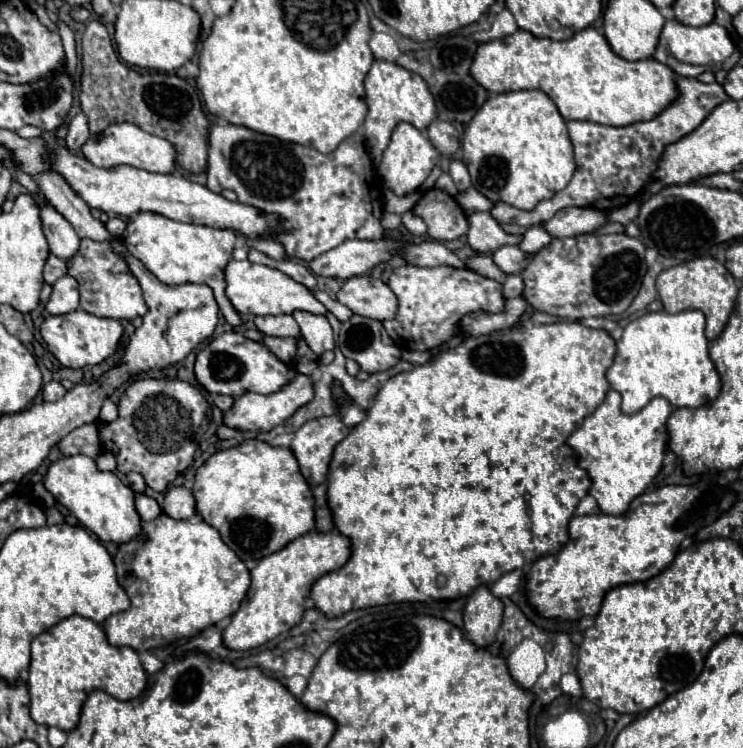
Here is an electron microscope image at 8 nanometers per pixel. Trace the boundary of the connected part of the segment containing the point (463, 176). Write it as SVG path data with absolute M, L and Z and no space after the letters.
M458 160L450 162L450 176L452 176L452 180L468 180L468 170L466 170L464 162L458 162Z

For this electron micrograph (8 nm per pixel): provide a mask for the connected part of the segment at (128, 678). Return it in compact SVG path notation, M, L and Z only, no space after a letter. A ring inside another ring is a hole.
M70 616L32 640L32 662L30 662L30 676L28 676L28 692L32 700L30 714L34 722L42 726L56 726L64 732L70 732L76 728L80 720L80 708L92 690L106 690L110 696L118 700L132 700L138 698L138 694L142 694L146 682L148 682L148 674L144 672L138 654L126 646L124 648L110 646L104 630L88 618Z

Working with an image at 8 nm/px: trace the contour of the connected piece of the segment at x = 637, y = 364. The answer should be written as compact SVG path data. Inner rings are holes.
M686 310L678 314L652 312L632 320L616 342L616 356L606 372L612 390L622 394L622 412L634 414L652 398L662 396L674 408L700 408L720 394L720 376L708 354L704 314Z

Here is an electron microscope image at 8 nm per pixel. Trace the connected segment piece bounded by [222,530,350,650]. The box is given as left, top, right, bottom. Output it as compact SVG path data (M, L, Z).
M308 532L282 550L262 558L254 570L250 570L252 584L232 622L222 632L222 642L230 650L250 650L290 630L302 620L304 600L310 596L312 584L326 572L338 570L350 558L350 540L340 532Z

